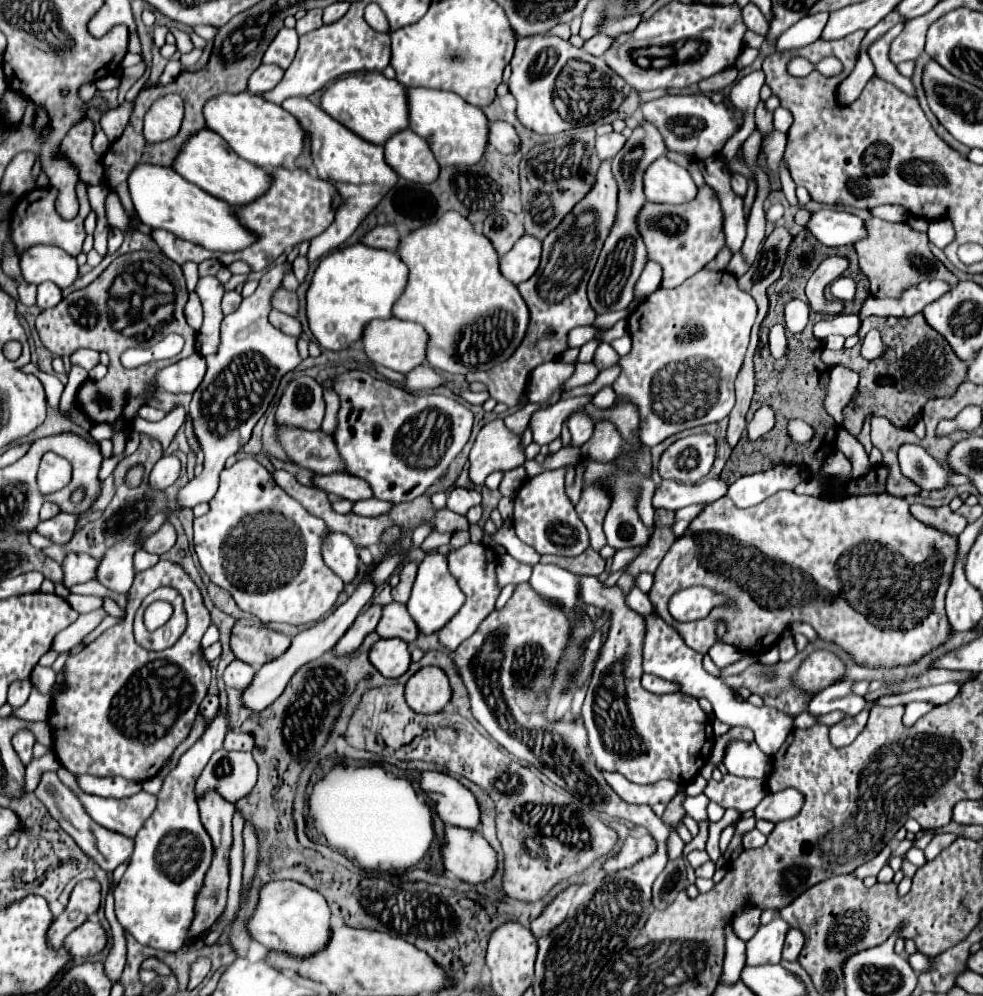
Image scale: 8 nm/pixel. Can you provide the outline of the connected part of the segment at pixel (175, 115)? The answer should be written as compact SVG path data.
M179 95L161 97L145 113L145 139L167 141L179 133L181 121L183 121L183 99Z

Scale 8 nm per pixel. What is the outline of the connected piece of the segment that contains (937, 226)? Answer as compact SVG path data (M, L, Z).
M931 221L927 235L929 235L929 241L931 241L935 247L943 249L943 247L949 245L951 239L953 239L953 227L951 227L949 221Z

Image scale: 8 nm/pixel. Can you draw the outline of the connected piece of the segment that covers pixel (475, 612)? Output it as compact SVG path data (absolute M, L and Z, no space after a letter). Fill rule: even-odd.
M467 543L449 553L449 569L457 577L459 587L465 593L465 603L459 609L459 613L455 613L455 617L451 617L451 621L439 631L441 643L451 653L459 647L459 643L463 643L467 637L471 637L475 633L475 629L479 627L479 623L495 609L495 601L501 591L501 587L497 585L497 575L495 575L497 563L499 563L499 557L497 557L495 549L491 549L489 545L483 545L483 543Z

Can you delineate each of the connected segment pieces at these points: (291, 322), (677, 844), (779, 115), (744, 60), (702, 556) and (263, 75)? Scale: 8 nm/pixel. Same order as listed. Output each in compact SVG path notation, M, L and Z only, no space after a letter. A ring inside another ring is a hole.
M273 309L271 315L269 315L269 321L277 329L281 329L283 333L287 333L287 335L293 335L293 337L299 337L301 335L301 323L295 317L291 317L291 315L285 315L285 313Z
M671 831L671 837L669 837L669 859L681 857L683 845L685 845L685 843L681 841L681 837L679 837L675 831Z
M785 107L775 109L773 119L775 119L775 129L777 129L777 131L787 131L787 129L791 127L791 121L793 121L791 111L789 111L789 109L785 109Z
M745 46L743 51L741 51L741 55L738 57L735 67L737 69L742 69L746 66L751 65L753 61L757 58L759 51L755 48Z
M779 491L749 509L739 509L729 501L729 505L715 507L715 513L699 513L659 563L649 601L655 605L657 615L683 637L685 645L703 655L715 643L715 627L721 621L727 627L723 641L751 655L767 651L789 623L801 621L809 623L823 639L841 645L861 665L907 665L949 639L951 627L943 601L955 553L957 537L929 529L917 521L901 497L879 493L829 501L797 495L795 491ZM693 585L729 593L737 601L737 609L715 609L705 619L677 623L667 611L667 601L675 591Z
M259 65L247 81L247 91L255 95L267 93L281 81L281 77L283 77L283 69L275 65Z

